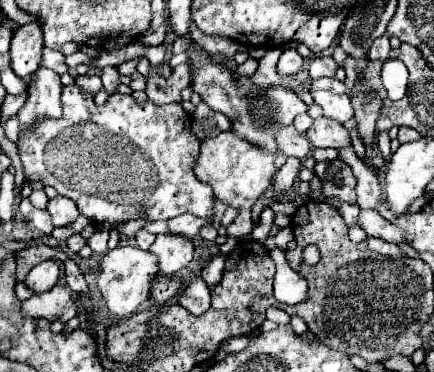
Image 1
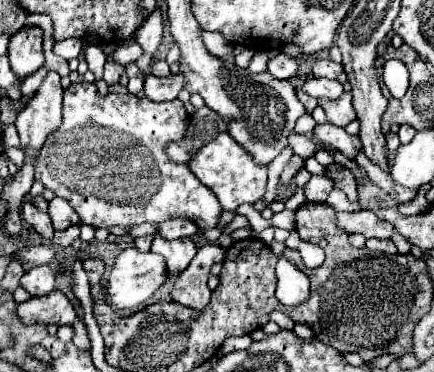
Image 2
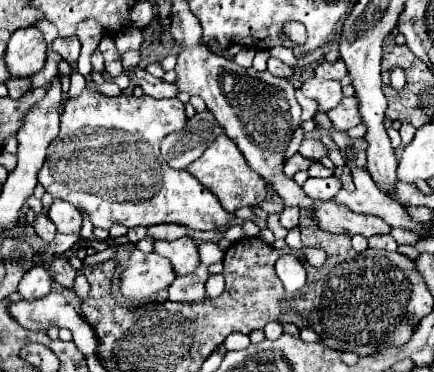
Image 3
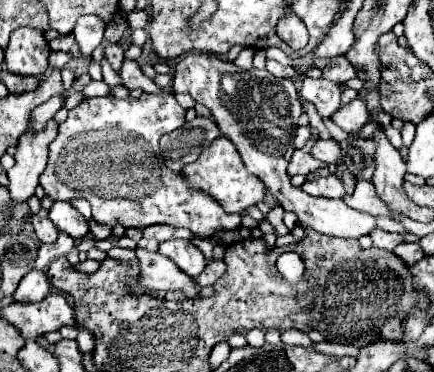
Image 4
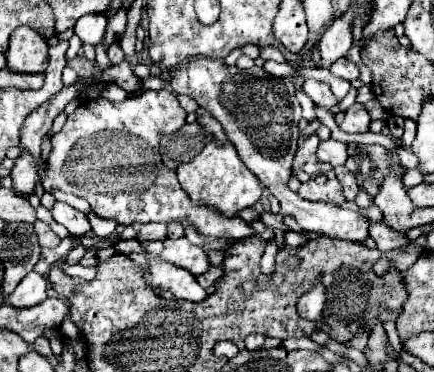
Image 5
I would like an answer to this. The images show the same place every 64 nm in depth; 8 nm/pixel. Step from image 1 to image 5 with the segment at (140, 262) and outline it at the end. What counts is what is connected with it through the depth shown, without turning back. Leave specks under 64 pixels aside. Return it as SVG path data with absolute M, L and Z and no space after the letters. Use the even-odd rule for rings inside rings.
M144 252L144 256L150 266L148 274L150 274L150 286L154 290L170 290L176 298L190 302L200 302L208 296L206 290L200 288L196 278L186 270L176 268L174 264L168 264L166 260L150 252Z

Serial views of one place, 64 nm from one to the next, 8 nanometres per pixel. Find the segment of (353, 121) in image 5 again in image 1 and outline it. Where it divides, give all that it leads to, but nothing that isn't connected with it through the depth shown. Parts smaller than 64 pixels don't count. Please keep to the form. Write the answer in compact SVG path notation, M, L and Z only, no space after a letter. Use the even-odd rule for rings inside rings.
M320 90L320 92L312 92L312 98L316 104L322 106L324 116L328 118L334 118L344 124L348 118L354 116L354 108L350 104L348 94L330 94L330 92Z

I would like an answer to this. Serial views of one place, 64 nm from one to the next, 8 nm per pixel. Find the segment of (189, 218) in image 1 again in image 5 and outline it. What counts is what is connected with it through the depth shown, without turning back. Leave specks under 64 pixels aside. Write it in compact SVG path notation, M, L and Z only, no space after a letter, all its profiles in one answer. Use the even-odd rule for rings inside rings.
M144 224L136 238L138 238L140 242L142 242L142 240L164 240L164 238L168 238L166 224Z

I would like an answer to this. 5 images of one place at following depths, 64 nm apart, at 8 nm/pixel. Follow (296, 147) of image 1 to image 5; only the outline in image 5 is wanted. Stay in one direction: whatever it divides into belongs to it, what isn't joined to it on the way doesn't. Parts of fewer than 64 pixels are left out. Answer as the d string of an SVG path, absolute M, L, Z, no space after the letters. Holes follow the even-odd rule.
M324 140L320 142L318 150L316 150L316 156L322 160L322 162L328 162L330 166L342 166L348 158L346 154L346 144L342 142L336 142L336 140Z

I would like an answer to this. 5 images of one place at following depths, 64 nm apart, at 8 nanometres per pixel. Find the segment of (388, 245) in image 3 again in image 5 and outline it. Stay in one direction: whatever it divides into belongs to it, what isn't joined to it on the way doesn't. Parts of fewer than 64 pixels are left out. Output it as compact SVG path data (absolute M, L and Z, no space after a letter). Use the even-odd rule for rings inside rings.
M370 224L370 238L376 242L380 252L390 252L394 248L402 248L410 244L410 240L404 234L398 234L396 230L388 228L386 224Z

